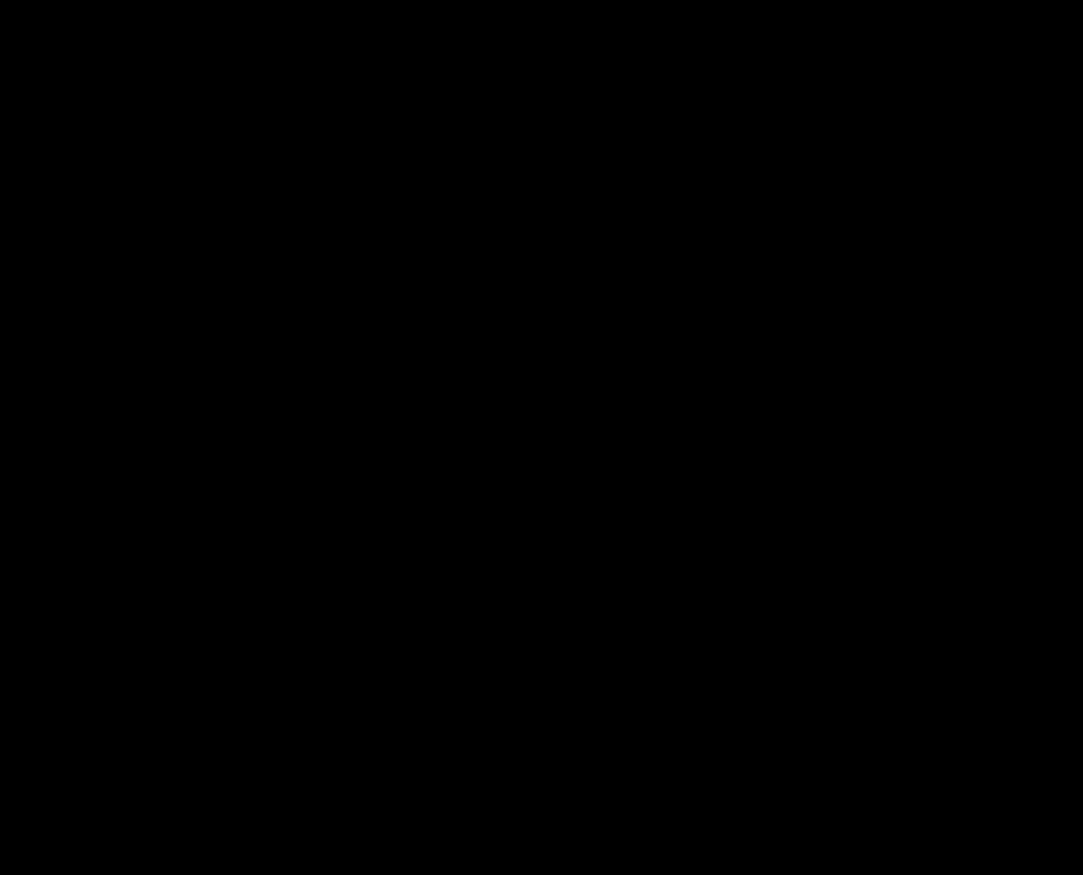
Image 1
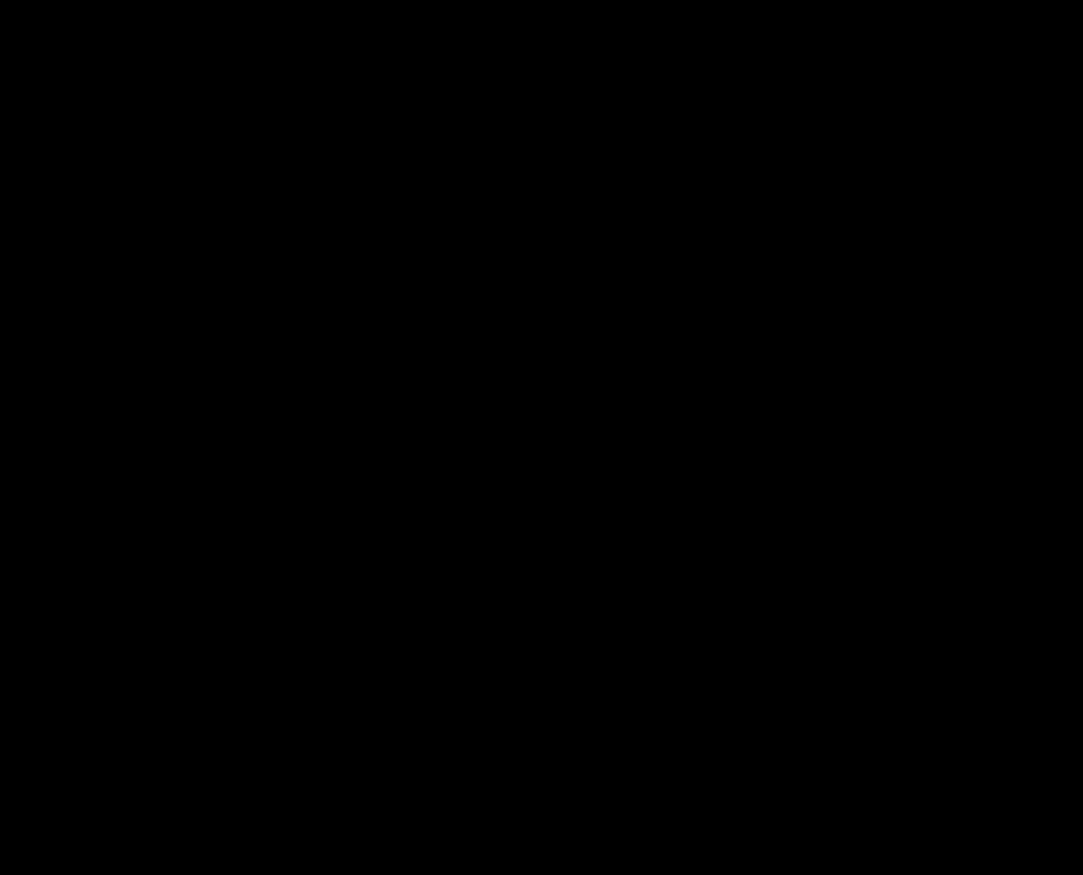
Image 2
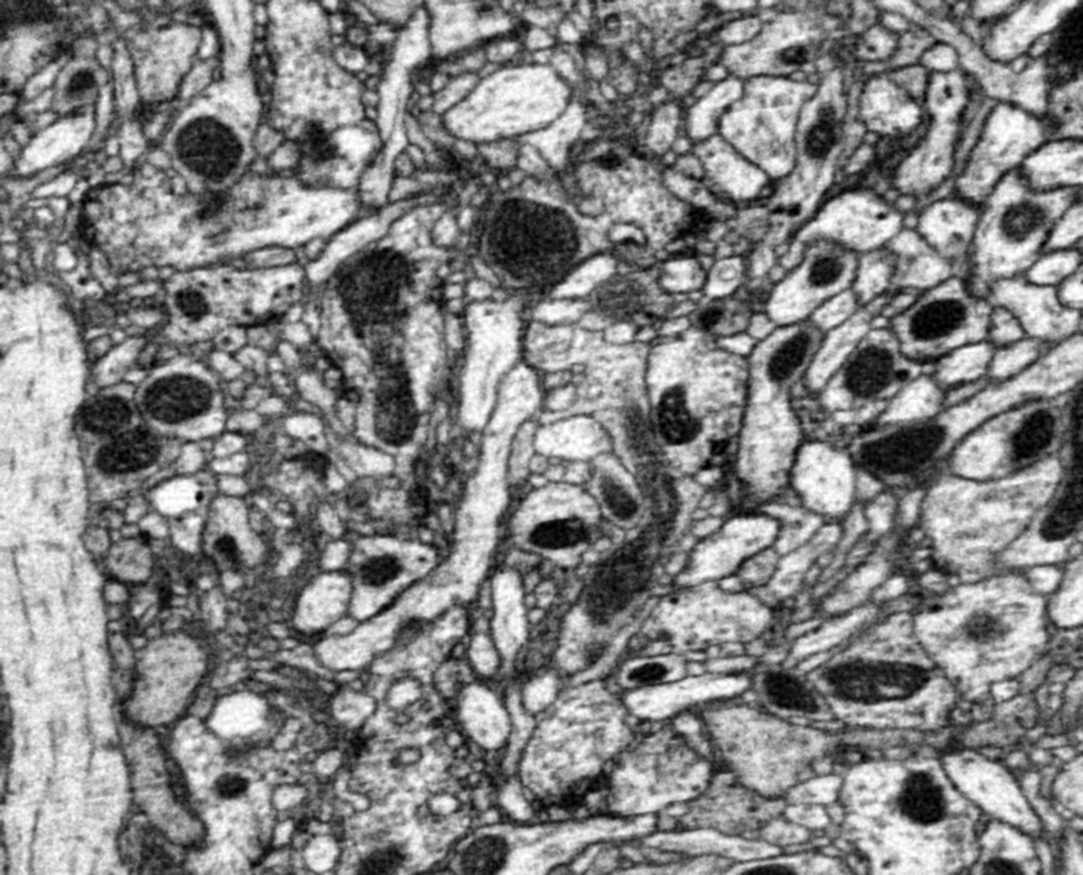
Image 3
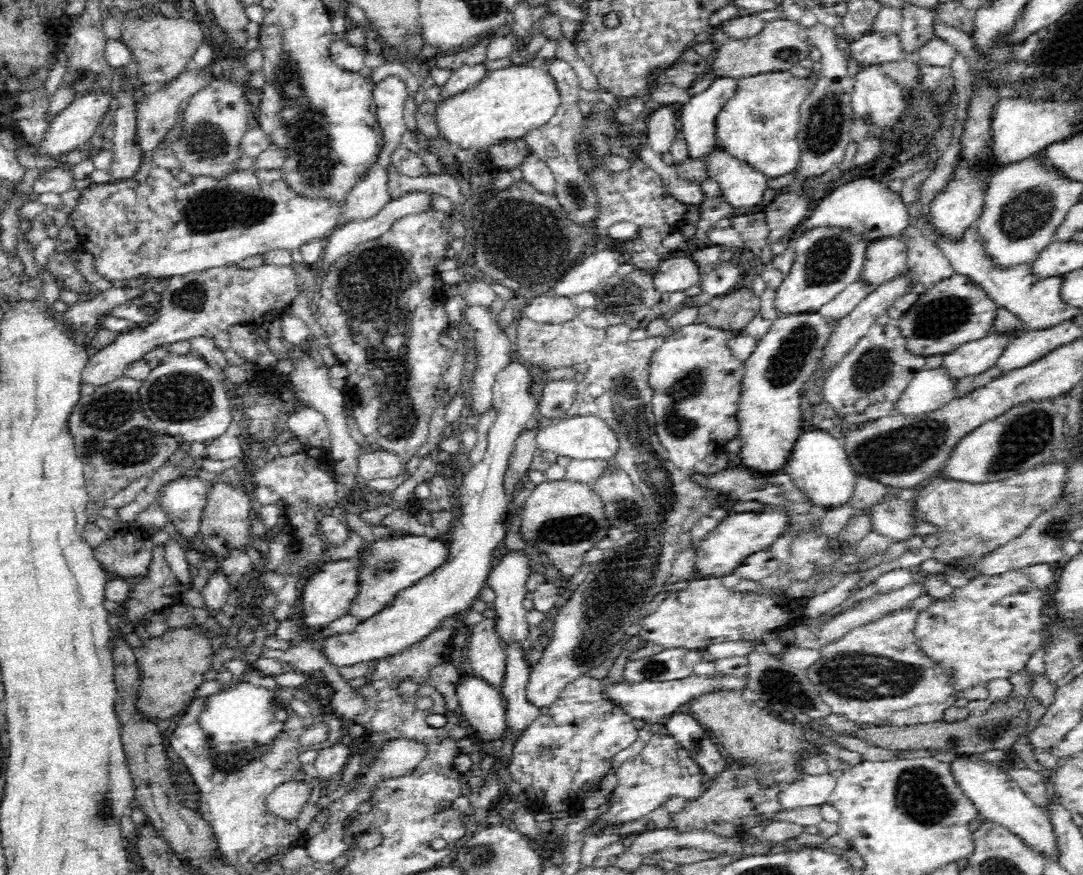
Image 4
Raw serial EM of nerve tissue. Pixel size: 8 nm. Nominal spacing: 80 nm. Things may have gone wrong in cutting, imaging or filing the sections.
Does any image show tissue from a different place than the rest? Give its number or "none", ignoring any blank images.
none

